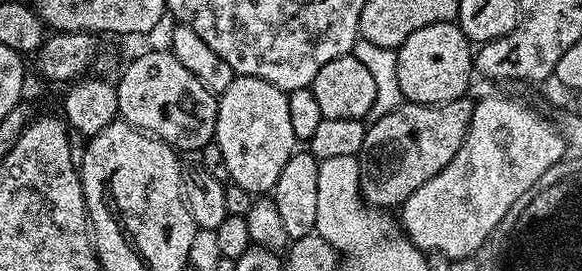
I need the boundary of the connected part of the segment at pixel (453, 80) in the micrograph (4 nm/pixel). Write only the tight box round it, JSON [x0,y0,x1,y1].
[396,21,474,105]

